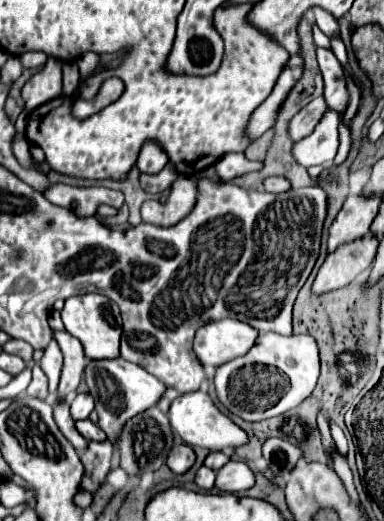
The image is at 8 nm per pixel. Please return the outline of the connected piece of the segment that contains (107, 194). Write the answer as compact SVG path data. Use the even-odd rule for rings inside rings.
M52 185L44 197L64 209L70 209L78 217L90 217L96 215L100 205L112 205L112 207L122 207L124 195L122 193L111 193L109 188L102 186L88 187L70 187L70 185Z

